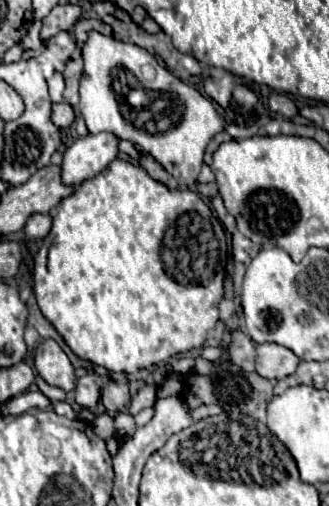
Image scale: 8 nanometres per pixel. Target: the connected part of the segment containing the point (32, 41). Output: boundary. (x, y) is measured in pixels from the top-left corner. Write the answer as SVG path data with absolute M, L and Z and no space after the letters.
M35 19L33 21L33 25L31 25L31 29L27 31L27 35L21 39L21 47L27 51L27 49L39 49L41 45L43 45L43 39L41 39L41 21L39 19Z

